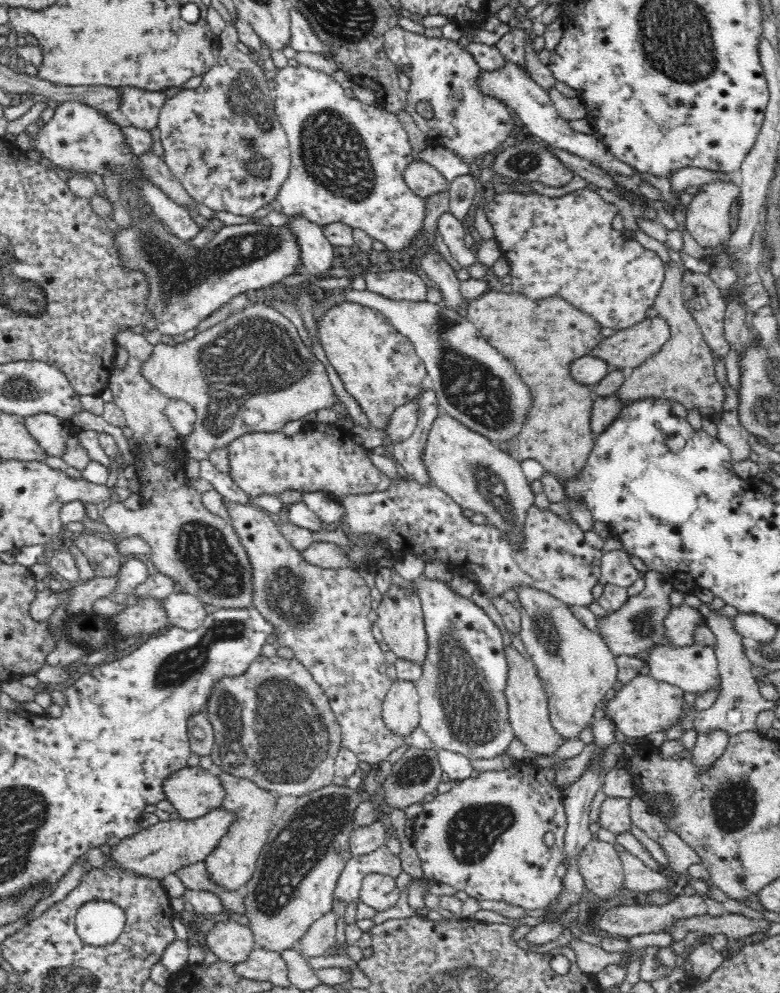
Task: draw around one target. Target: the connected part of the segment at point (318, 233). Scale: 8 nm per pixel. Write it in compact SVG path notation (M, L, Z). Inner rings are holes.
M291 218L287 226L297 236L303 272L329 279L325 277L331 276L329 272L334 268L332 262L338 249L328 240L323 228L302 218Z

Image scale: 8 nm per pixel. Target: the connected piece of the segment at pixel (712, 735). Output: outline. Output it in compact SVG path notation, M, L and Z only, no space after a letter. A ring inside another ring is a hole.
M710 730L702 732L694 745L692 761L698 763L704 769L710 769L719 757L722 757L724 750L729 743L729 734L723 730Z

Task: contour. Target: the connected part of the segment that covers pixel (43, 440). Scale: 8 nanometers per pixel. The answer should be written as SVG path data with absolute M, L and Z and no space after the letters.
M38 413L34 416L27 414L24 420L26 429L44 452L48 456L58 456L63 459L70 427L48 413Z

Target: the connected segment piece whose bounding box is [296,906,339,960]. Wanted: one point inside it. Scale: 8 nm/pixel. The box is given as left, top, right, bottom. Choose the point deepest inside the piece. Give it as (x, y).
(321, 935)

